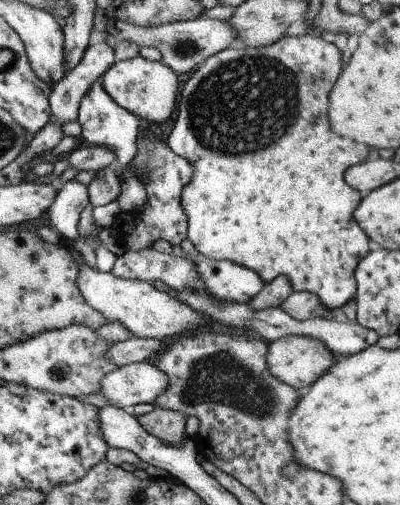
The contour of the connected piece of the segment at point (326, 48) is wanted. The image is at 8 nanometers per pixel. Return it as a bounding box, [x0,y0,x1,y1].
[167,34,374,312]

